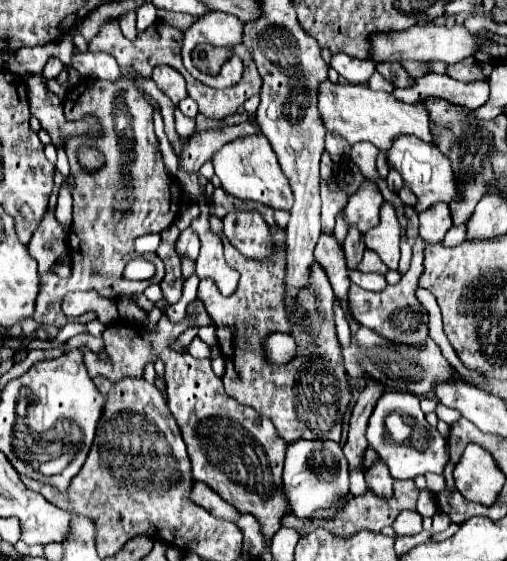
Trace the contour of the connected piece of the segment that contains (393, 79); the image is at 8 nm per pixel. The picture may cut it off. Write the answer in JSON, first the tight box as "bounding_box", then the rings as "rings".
{"bounding_box":[377,62,415,88],"rings":[[[393,62],[393,64],[379,64],[377,66],[377,72],[385,80],[389,80],[393,86],[401,86],[401,88],[415,86],[415,78],[409,76],[409,72],[401,64],[397,64],[397,62]]]}

